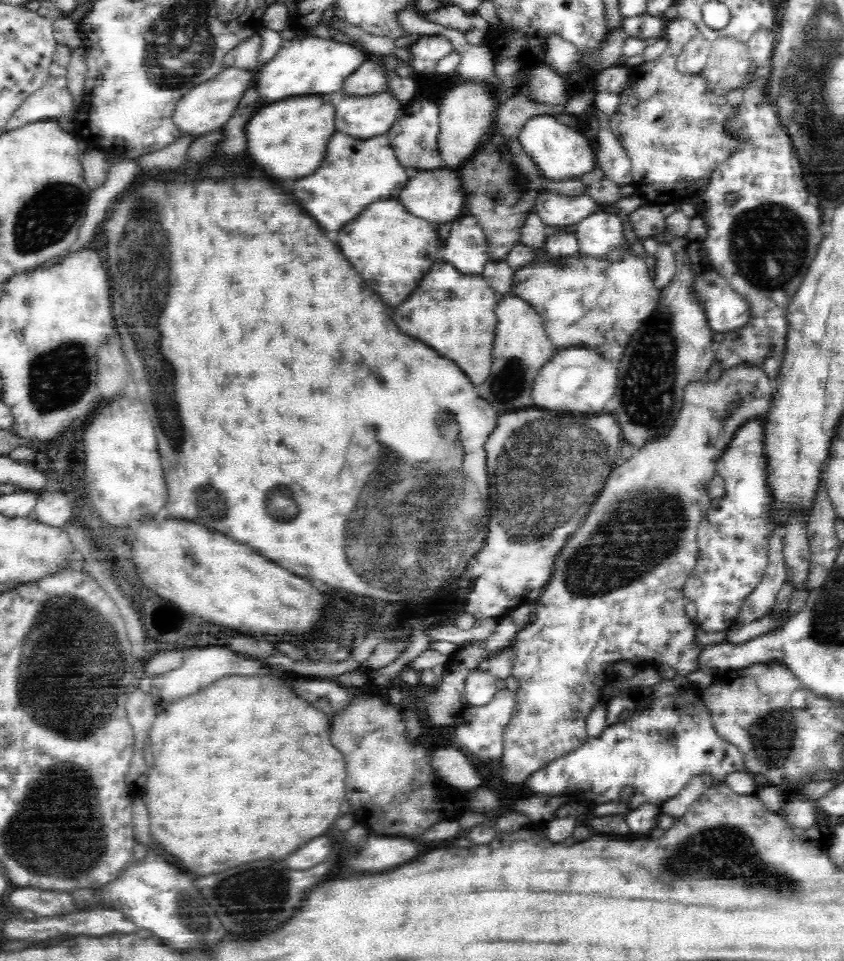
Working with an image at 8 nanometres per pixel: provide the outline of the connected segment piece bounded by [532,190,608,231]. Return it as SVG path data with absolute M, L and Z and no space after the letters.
M540 190L532 204L532 210L547 231L554 228L573 229L584 217L604 210L604 207L608 206L598 204L587 194L564 196L551 190Z

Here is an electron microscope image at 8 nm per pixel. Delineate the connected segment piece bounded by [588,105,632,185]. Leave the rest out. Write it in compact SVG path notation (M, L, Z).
M594 105L588 112L589 118L597 126L593 139L597 166L604 171L605 178L612 182L622 185L631 183L631 162L624 145L610 128L611 116L602 113Z

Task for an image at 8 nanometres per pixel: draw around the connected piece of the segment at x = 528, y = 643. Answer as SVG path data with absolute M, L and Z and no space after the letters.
M744 364L737 365L734 368L726 368L726 372L722 374L722 378L718 380L718 382L710 382L710 384L706 384L706 382L697 382L690 383L684 391L684 406L682 406L682 412L680 412L680 416L677 416L675 423L672 424L672 428L668 428L669 431L665 433L663 437L656 437L656 439L650 439L643 447L640 447L639 450L636 450L636 456L634 458L630 458L630 460L626 460L622 466L618 466L618 468L614 468L609 472L606 484L604 488L601 488L600 496L598 496L598 500L596 500L596 504L592 504L592 508L590 508L590 512L588 512L588 516L584 518L584 522L582 522L582 526L570 536L570 540L566 542L564 545L564 550L560 552L560 556L556 557L556 566L553 566L552 576L549 578L548 584L544 586L541 592L541 595L536 600L535 604L535 613L536 619L526 625L523 629L520 629L515 636L515 646L517 647L516 658L514 659L512 670L511 670L511 680L513 682L514 693L515 693L515 705L513 708L512 715L508 724L506 724L506 728L504 728L504 732L502 734L503 740L503 748L502 748L502 756L500 756L500 764L502 764L501 774L502 780L510 783L512 785L526 785L528 782L528 778L533 772L539 771L547 764L550 764L553 760L559 759L560 757L566 756L568 753L574 752L577 748L580 748L589 738L589 734L587 733L587 718L588 715L593 711L593 708L600 702L600 700L605 698L604 691L607 691L608 687L604 688L602 692L592 694L592 676L596 676L596 678L600 678L600 680L604 680L604 682L608 682L608 676L606 674L610 671L610 664L612 666L617 662L622 662L623 660L628 660L628 662L632 662L634 666L650 666L650 668L658 669L660 664L666 664L666 666L670 666L670 668L674 668L677 674L686 675L689 672L694 672L698 670L698 654L700 654L700 646L698 644L694 644L694 626L692 626L692 622L690 622L690 618L686 616L686 612L684 612L684 606L687 604L687 598L684 596L684 585L686 584L688 577L694 571L696 566L696 554L698 553L698 543L697 543L697 530L700 526L700 523L705 519L705 516L708 514L710 505L710 497L708 497L707 485L713 480L713 477L717 475L716 472L716 462L720 460L720 456L724 454L724 450L727 448L727 444L730 443L732 437L735 436L736 428L740 427L740 424L746 422L746 420L751 420L752 418L756 418L756 416L761 417L765 412L768 412L768 409L771 407L771 400L773 396L773 392L775 392L774 384L770 384L770 380L768 380L768 376L764 374L764 370L758 370L758 368L746 368Z

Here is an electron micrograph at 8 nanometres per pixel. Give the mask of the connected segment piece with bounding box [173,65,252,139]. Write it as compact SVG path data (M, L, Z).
M226 65L224 70L213 79L196 85L181 96L180 102L176 104L173 112L173 124L177 130L184 132L184 135L193 136L194 139L221 128L229 118L234 116L244 93L251 84L252 71L237 68L235 65Z

